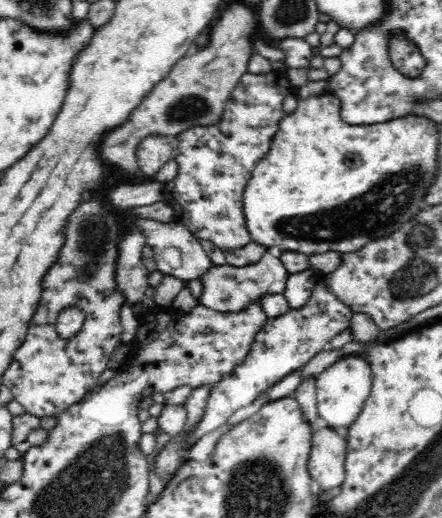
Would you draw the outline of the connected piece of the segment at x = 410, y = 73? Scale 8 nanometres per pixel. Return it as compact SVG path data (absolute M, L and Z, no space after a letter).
M392 35L388 41L388 56L394 67L408 77L418 77L425 66L424 56L405 35Z

